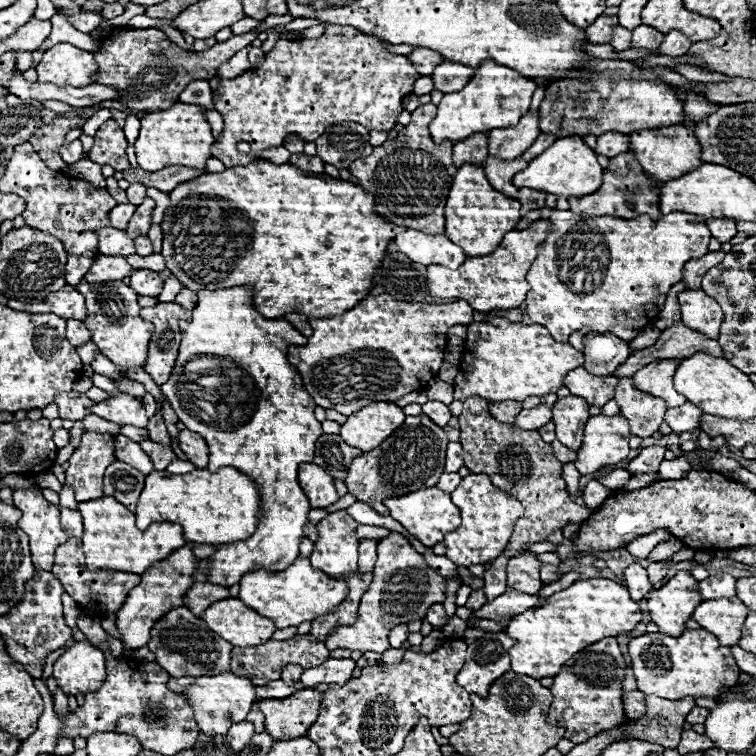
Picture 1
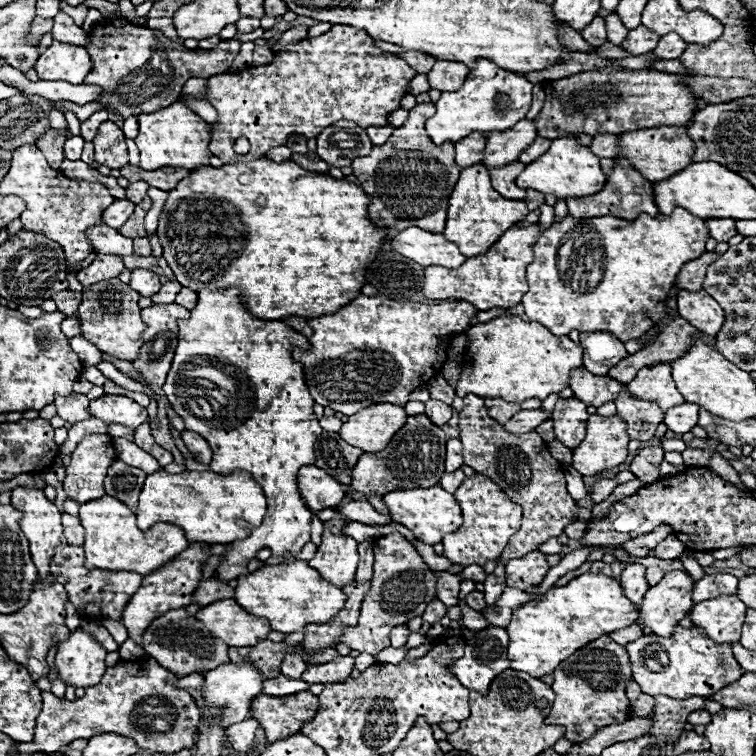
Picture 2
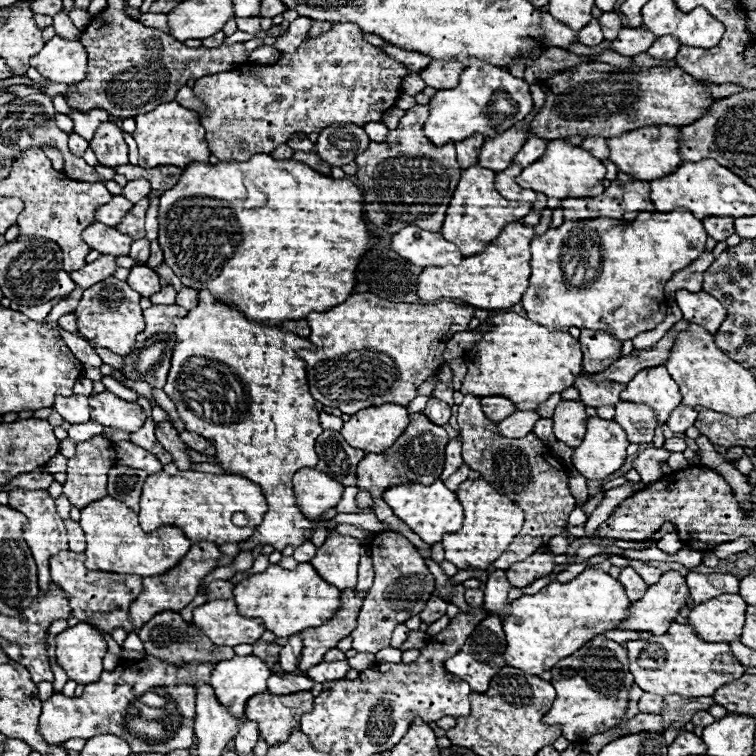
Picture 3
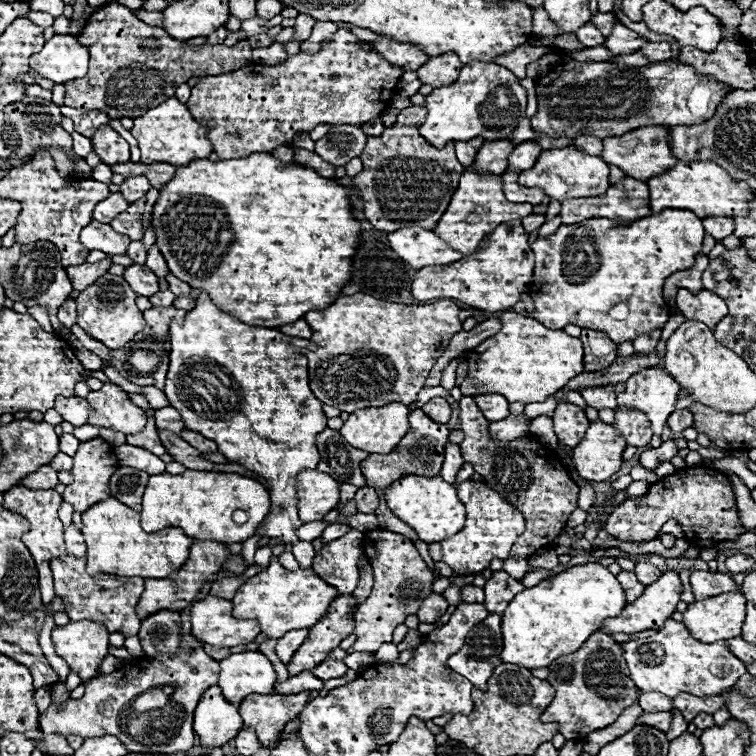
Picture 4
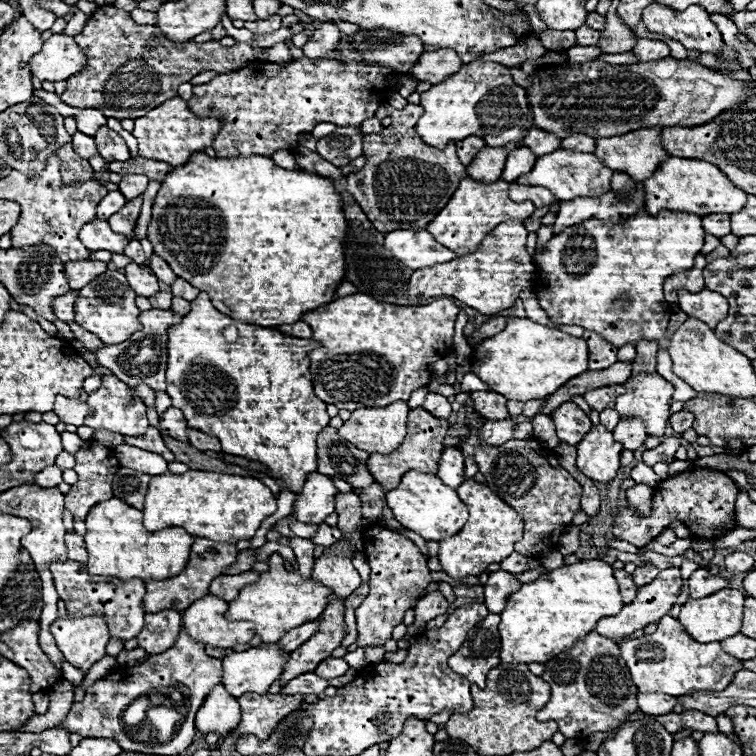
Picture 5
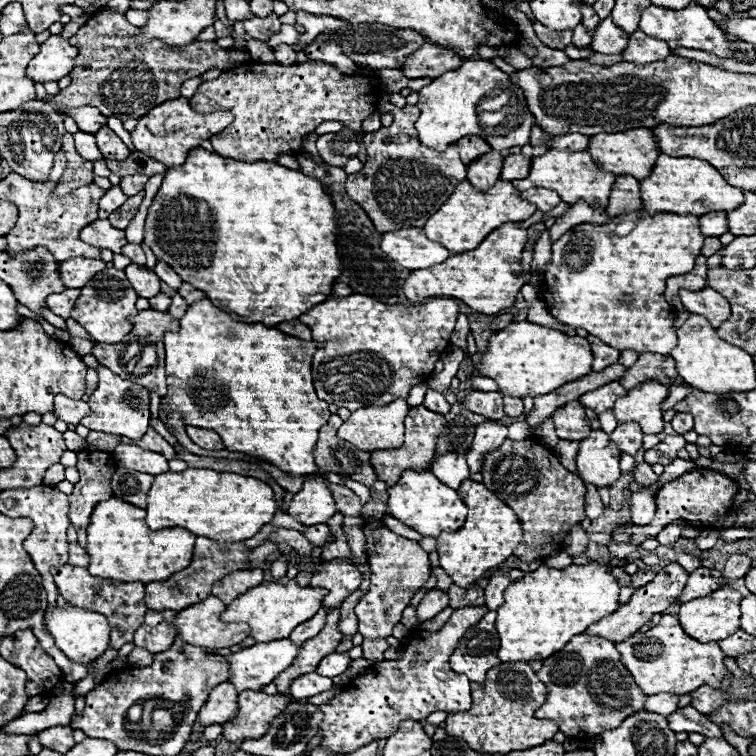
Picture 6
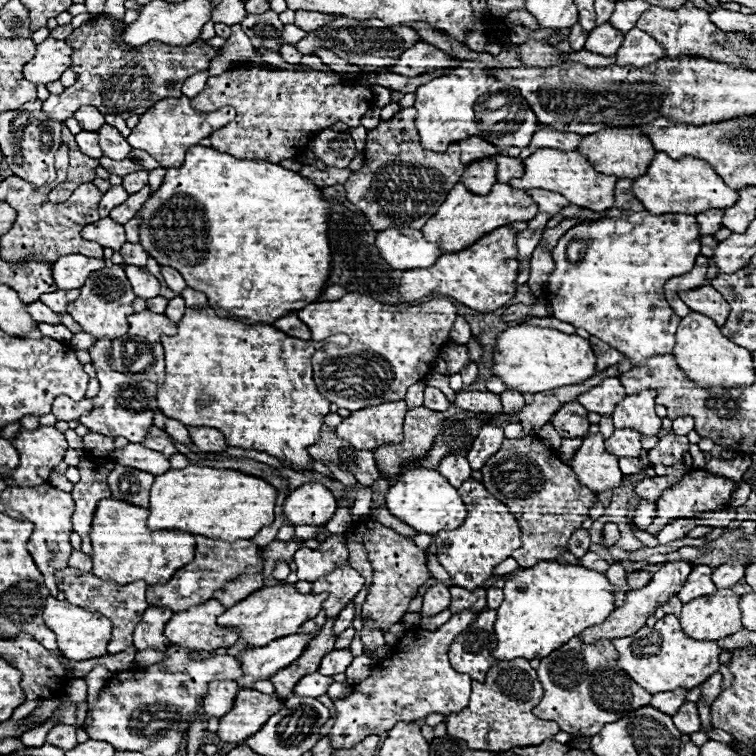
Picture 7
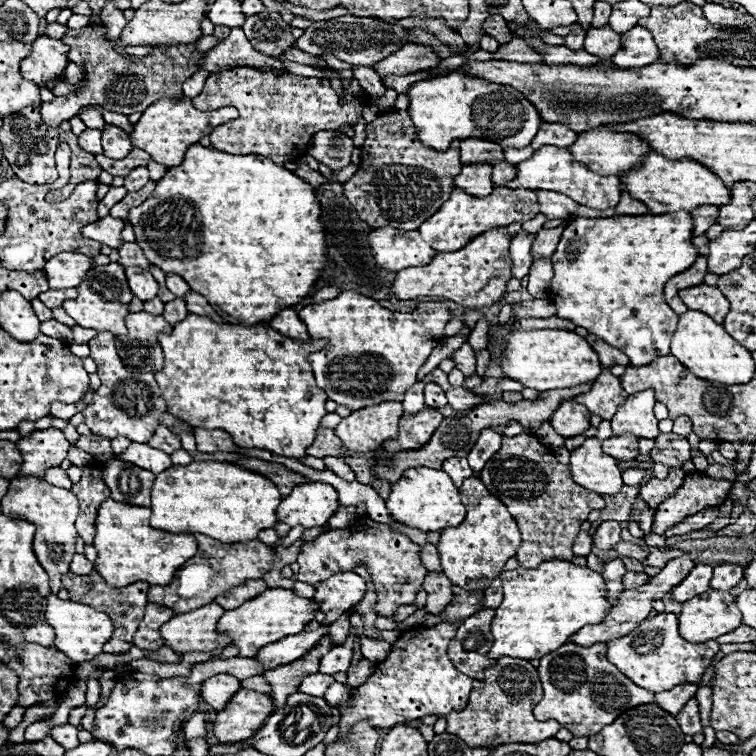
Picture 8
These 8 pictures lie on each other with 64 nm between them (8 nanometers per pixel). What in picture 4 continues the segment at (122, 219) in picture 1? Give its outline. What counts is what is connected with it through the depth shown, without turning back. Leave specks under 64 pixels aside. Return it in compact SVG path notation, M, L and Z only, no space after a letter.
M114 192L106 200L96 204L94 220L100 220L100 222L108 224L112 218L116 218L120 212L124 212L124 208L128 208L128 202L124 200L124 196L120 196L120 192Z

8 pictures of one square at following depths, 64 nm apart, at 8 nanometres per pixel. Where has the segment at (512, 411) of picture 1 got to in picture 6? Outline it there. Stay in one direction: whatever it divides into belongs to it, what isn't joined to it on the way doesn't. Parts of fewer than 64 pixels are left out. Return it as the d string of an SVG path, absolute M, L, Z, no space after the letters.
M470 392L464 400L462 406L468 408L474 414L486 416L488 420L500 420L504 418L504 408L502 408L502 394L500 392Z

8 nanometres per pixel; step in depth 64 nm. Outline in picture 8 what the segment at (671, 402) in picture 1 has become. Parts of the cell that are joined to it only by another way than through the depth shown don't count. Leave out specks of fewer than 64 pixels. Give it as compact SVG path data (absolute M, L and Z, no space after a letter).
M644 390L628 396L624 406L620 406L612 418L612 432L616 436L624 432L632 432L638 438L656 438L660 430L658 430L658 420L654 418L652 412L654 404L656 398L652 390Z

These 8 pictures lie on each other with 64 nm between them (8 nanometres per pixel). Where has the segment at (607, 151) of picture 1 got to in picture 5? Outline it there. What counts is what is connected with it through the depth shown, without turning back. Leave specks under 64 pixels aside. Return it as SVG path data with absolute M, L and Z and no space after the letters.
M572 134L560 142L560 148L568 148L568 150L576 150L576 152L594 152L596 140L586 134Z

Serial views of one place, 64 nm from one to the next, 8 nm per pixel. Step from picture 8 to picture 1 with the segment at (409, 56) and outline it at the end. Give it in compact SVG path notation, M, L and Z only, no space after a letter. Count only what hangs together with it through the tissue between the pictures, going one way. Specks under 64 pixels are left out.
M444 60L442 64L436 66L436 70L432 72L432 80L434 80L434 88L440 92L458 92L460 88L464 88L464 84L472 78L474 70L458 64L458 62L448 62Z

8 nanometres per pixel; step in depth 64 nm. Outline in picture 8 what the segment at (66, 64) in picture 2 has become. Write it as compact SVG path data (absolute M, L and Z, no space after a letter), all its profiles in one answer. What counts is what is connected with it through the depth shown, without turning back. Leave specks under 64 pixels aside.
M38 36L32 42L30 54L20 62L20 72L26 80L36 84L46 84L62 74L68 64L68 46L62 40L50 36Z

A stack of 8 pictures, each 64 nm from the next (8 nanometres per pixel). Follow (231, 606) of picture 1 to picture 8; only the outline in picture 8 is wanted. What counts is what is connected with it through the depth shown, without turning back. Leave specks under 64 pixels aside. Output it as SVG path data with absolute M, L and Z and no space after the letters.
M216 602L206 604L202 608L196 608L192 612L186 612L186 614L174 614L166 624L160 626L160 636L164 640L164 646L172 648L176 654L212 652L212 650L220 650L220 648L228 646L230 640L224 638L222 634L218 636L218 632L216 632L216 622L222 614L224 614L224 608L220 608Z

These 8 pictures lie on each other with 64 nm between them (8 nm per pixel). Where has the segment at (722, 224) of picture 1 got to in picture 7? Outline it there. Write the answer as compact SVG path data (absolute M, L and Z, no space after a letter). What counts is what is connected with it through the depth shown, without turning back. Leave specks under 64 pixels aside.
M718 208L704 210L704 212L696 214L696 220L698 220L698 230L702 236L714 234L722 226L722 210L718 210Z

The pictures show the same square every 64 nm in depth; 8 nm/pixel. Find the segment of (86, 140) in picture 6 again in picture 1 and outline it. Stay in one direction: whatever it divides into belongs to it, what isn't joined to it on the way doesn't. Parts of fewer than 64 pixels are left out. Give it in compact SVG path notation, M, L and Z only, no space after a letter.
M74 140L74 142L68 142L60 148L60 156L64 162L68 164L74 164L82 158L82 142L80 140Z

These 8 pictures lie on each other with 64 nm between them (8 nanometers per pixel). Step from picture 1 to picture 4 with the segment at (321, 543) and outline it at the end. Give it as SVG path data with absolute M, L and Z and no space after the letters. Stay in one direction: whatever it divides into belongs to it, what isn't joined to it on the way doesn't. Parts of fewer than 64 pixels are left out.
M350 530L346 536L326 544L316 556L312 570L330 586L338 590L338 594L352 594L358 586L358 568L356 560L364 552L364 534L358 530Z

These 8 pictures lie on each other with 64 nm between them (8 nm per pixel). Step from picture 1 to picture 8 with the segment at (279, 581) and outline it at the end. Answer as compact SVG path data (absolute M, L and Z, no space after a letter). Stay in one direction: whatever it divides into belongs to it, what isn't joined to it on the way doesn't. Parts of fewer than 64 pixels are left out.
M268 588L266 592L258 594L256 598L238 606L236 610L226 610L224 616L218 620L218 632L232 640L232 646L238 648L240 658L252 658L252 656L256 656L256 652L260 648L264 648L284 636L302 632L304 626L310 620L314 620L316 610L318 610L318 604L312 598L296 596L292 590Z

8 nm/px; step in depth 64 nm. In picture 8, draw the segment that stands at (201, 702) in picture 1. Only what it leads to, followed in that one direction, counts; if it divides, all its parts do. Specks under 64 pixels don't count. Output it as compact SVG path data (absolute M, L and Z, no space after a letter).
M320 626L314 632L300 632L296 636L286 636L284 640L278 640L276 644L264 646L256 654L256 660L260 660L266 670L278 668L282 664L290 664L302 658L304 654L308 654L326 634L328 634L328 626Z

